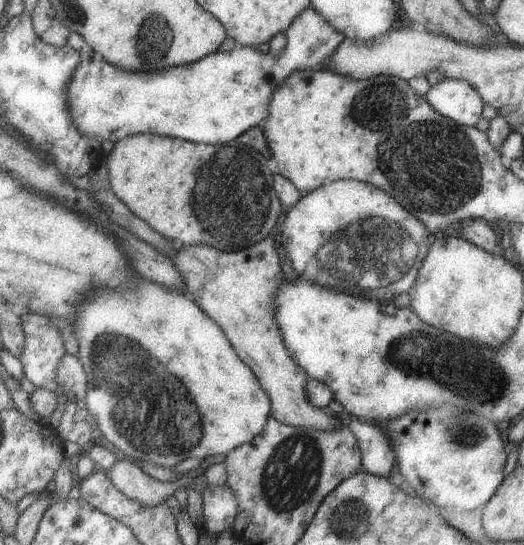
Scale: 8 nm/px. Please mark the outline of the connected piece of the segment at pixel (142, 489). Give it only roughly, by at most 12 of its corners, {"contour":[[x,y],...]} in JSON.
{"contour":[[124,458],[106,469],[129,499],[154,506],[179,488]]}

